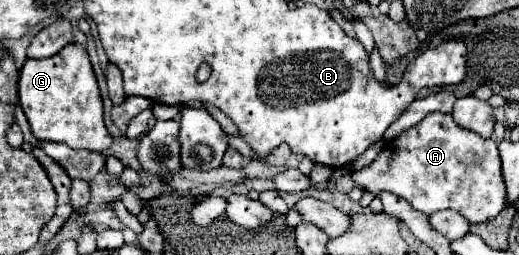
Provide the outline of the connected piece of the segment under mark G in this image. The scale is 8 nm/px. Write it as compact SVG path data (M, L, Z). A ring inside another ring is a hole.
M71 43L51 59L27 59L19 75L19 105L29 119L33 135L39 141L65 143L73 149L87 149L87 151L105 151L111 147L111 135L103 123L103 103L101 103L97 79L91 69L89 55L81 45Z

